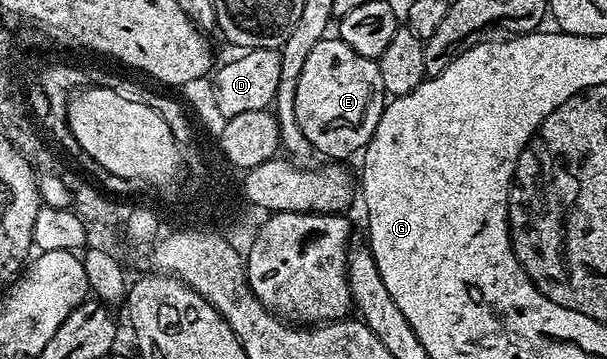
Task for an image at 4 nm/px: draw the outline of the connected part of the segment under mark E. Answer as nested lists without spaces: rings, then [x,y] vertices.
[[[328,35],[306,55],[300,73],[295,74],[296,90],[292,93],[292,113],[296,116],[296,125],[300,133],[320,153],[326,153],[327,158],[338,159],[340,155],[359,154],[372,140],[376,125],[384,114],[386,94],[382,87],[382,75],[379,64],[373,58],[358,55],[339,36]]]

